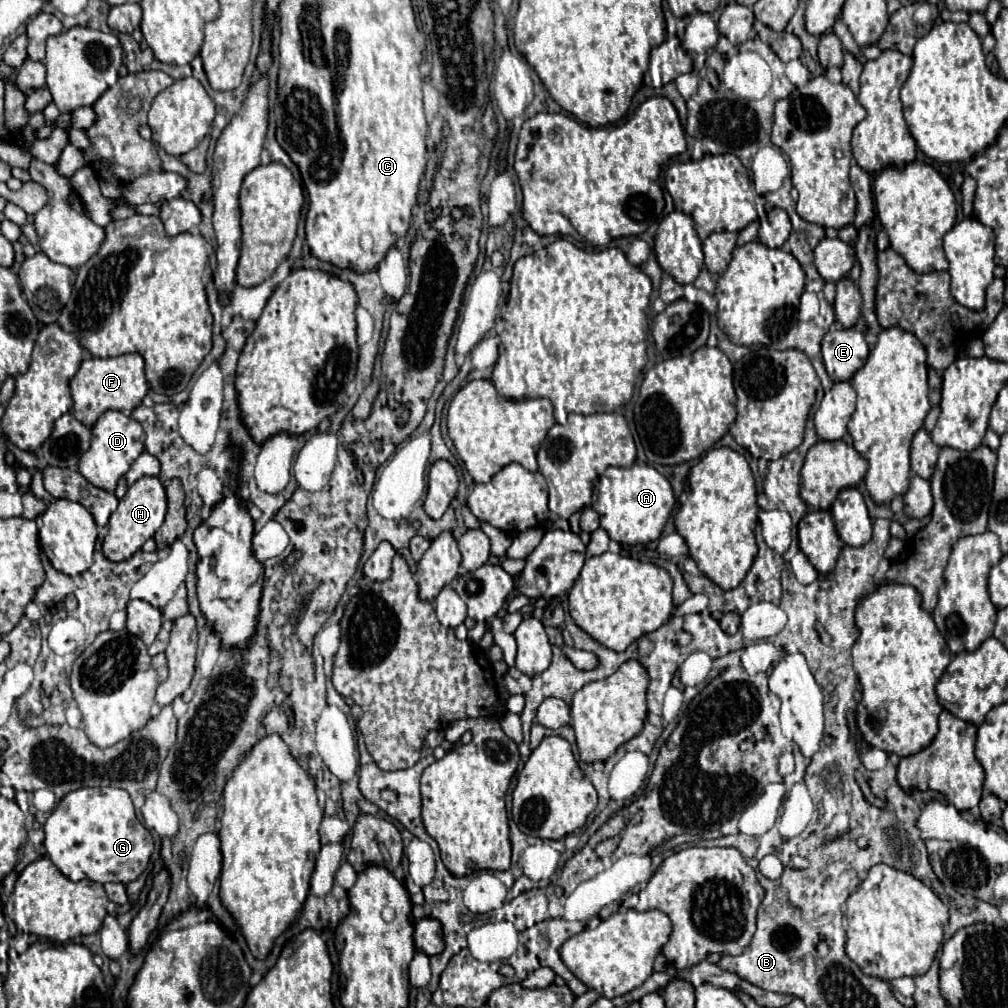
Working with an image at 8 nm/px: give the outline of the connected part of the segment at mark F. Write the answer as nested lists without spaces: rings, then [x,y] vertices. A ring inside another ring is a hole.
[[[123,354],[117,358],[89,358],[81,362],[79,372],[71,378],[71,396],[73,396],[73,416],[91,428],[97,418],[107,410],[135,410],[149,386],[143,372],[141,354]]]

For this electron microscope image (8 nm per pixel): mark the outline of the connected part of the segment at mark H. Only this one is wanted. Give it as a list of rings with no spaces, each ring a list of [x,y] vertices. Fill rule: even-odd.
[[[145,476],[141,480],[137,480],[127,494],[119,500],[117,510],[111,514],[109,522],[107,522],[107,536],[103,538],[103,554],[107,560],[111,562],[121,562],[131,558],[163,524],[165,518],[165,510],[167,510],[167,496],[165,496],[165,488],[159,482],[159,478],[155,476]]]

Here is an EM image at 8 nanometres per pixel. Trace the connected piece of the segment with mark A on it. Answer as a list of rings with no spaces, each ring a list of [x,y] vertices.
[[[629,466],[629,468],[607,468],[599,476],[597,502],[593,510],[601,516],[601,528],[607,530],[609,538],[619,544],[647,544],[661,536],[667,518],[671,516],[675,496],[669,480],[659,474],[653,466]]]

